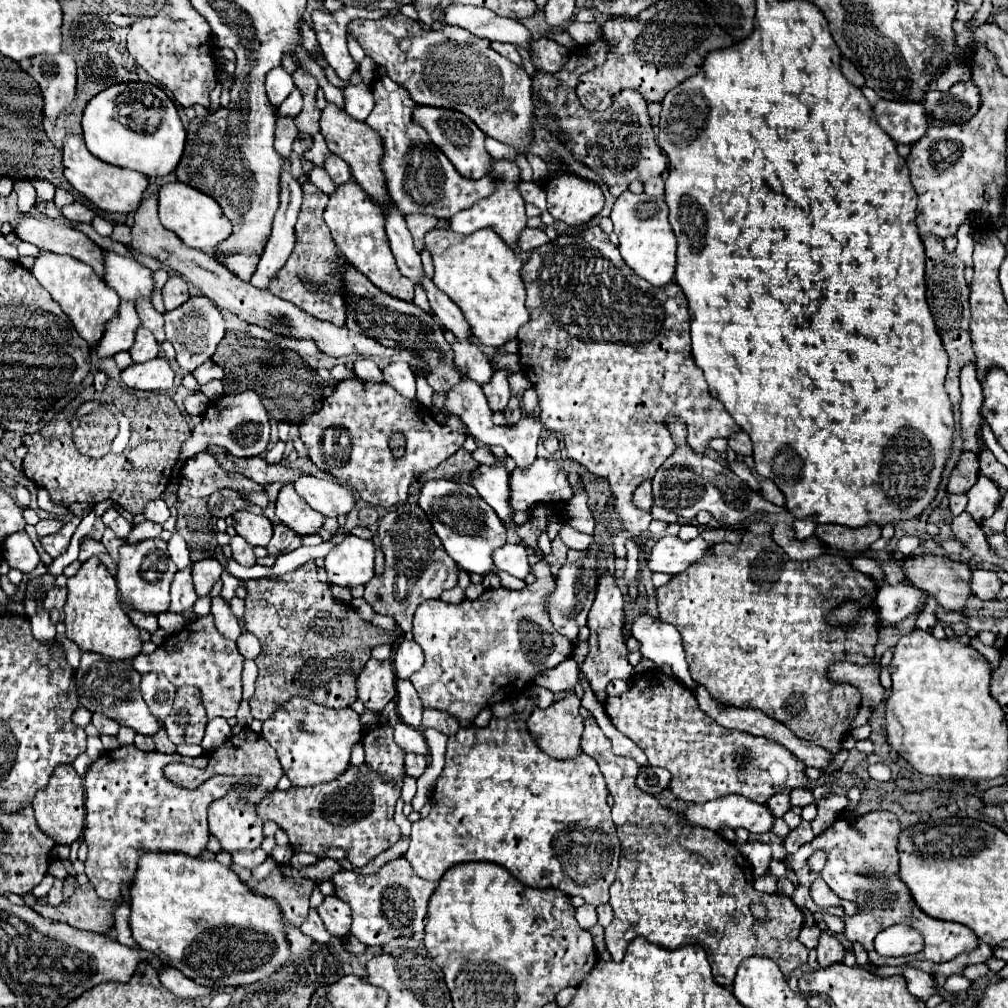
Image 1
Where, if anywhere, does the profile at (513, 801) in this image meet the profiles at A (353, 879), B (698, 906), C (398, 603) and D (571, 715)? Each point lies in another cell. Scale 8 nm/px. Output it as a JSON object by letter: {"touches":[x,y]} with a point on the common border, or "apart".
{"A":{"touches":[415,872]},"B":{"touches":[619,853]},"C":"apart","D":{"touches":[539,746]}}

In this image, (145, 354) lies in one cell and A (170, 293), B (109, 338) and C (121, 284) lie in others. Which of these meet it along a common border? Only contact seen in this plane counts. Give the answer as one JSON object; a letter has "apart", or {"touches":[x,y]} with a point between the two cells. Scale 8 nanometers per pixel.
{"A":"apart","B":{"touches":[134,338]},"C":"apart"}

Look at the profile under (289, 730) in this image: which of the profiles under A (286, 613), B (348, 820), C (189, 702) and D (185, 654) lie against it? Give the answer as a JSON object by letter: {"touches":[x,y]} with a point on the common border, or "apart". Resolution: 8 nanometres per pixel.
{"A":{"touches":[309,700]},"B":{"touches":[324,782]},"C":"apart","D":"apart"}

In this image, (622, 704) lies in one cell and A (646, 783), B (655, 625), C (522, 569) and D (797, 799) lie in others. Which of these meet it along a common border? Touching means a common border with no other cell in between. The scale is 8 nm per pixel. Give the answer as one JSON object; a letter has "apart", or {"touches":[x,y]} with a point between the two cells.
{"A":{"touches":[663,768]},"B":{"touches":[680,681]},"C":"apart","D":{"touches":[798,788]}}

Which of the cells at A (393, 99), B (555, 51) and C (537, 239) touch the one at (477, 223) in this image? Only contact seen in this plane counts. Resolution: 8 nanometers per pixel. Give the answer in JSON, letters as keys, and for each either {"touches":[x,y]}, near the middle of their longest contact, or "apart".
{"A":{"touches":[480,198]},"B":"apart","C":{"touches":[518,238]}}

